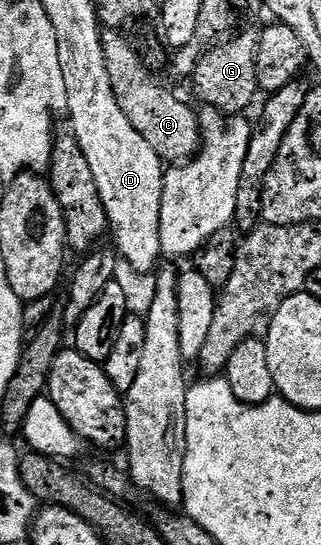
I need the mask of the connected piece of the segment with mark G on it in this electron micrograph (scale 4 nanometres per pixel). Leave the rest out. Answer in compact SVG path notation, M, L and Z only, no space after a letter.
M236 33L222 44L212 46L197 64L193 75L195 94L203 101L202 105L213 110L220 110L222 114L228 116L239 116L247 112L243 110L249 109L255 94L260 93L257 80L259 39L254 33L252 35L243 33Z

